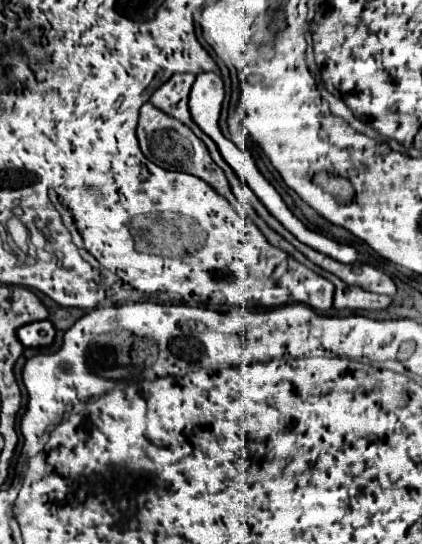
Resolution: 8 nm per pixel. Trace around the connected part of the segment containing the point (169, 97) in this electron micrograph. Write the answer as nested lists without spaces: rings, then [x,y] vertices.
[[[174,74],[166,84],[162,84],[150,98],[150,102],[166,112],[168,116],[174,116],[176,120],[180,120],[182,124],[186,124],[192,132],[196,132],[198,136],[204,136],[204,132],[192,122],[190,112],[188,112],[188,94],[192,88],[196,76],[192,74]]]

